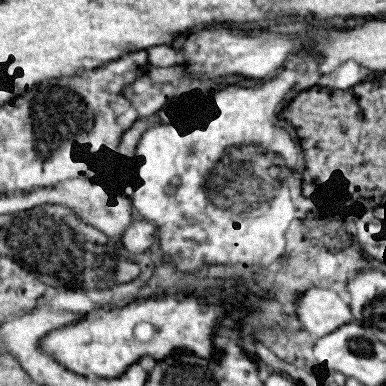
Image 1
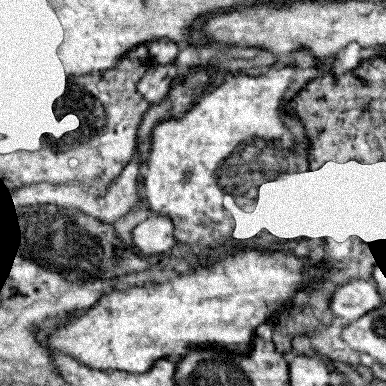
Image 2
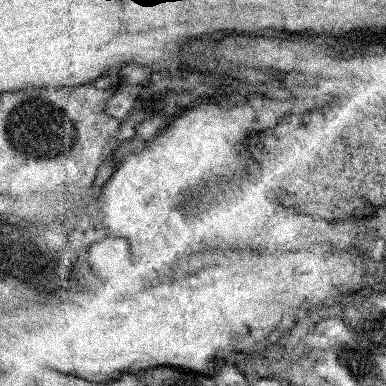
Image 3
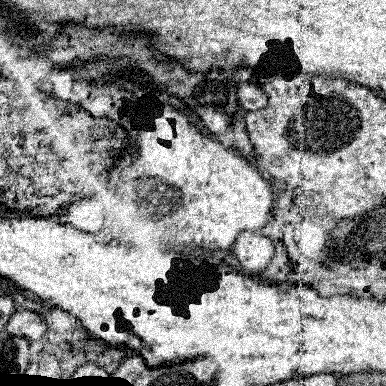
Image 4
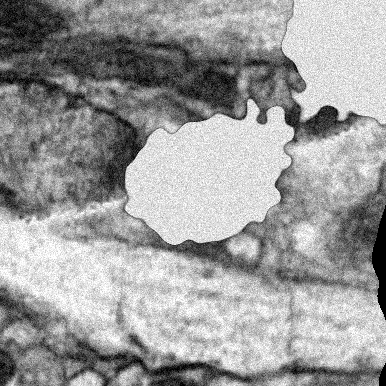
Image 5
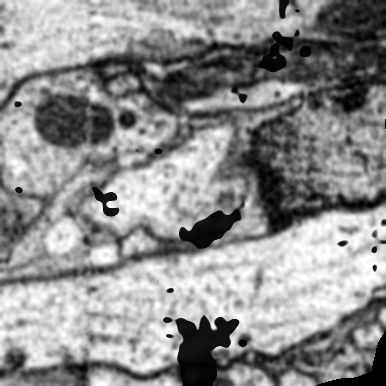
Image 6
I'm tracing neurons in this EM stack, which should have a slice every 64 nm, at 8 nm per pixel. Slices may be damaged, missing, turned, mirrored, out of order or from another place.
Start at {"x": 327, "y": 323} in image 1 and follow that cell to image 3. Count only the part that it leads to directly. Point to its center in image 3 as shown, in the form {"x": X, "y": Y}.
{"x": 330, "y": 331}

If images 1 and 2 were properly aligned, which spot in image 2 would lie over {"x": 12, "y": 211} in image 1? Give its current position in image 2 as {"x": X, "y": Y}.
{"x": 27, "y": 210}

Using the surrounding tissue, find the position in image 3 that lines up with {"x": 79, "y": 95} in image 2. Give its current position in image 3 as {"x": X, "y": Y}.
{"x": 48, "y": 108}

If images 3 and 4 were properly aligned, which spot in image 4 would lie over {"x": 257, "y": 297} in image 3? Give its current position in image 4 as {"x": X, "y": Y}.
{"x": 109, "y": 286}

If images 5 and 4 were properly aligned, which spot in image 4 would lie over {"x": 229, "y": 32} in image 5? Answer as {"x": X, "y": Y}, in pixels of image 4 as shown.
{"x": 228, "y": 39}

